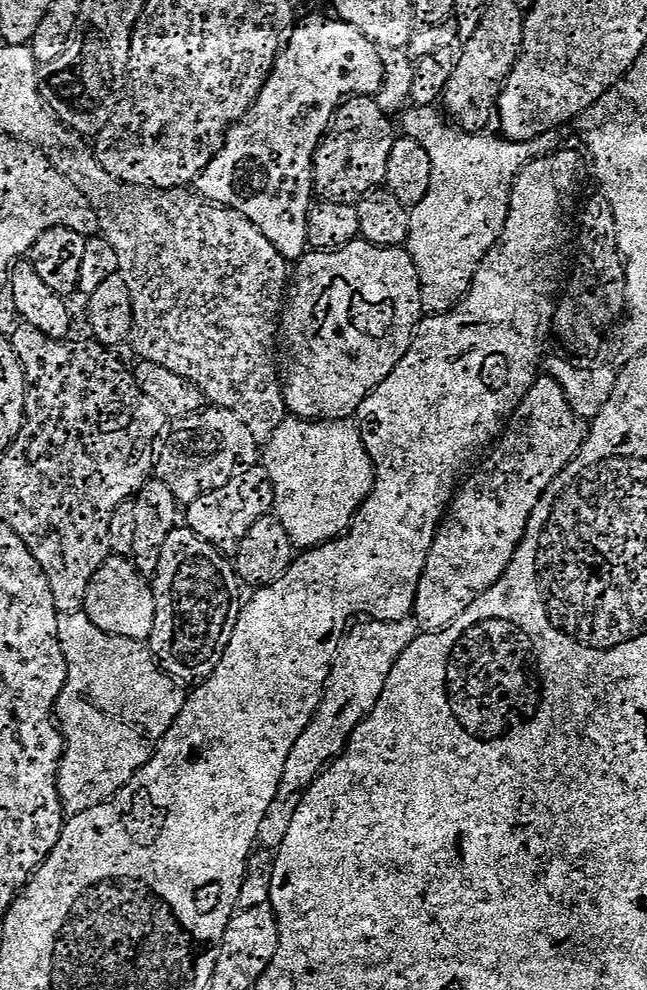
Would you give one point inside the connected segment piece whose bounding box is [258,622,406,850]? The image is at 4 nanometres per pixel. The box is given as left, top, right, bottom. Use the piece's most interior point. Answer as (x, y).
(364, 660)

